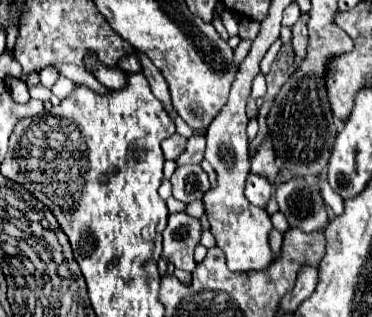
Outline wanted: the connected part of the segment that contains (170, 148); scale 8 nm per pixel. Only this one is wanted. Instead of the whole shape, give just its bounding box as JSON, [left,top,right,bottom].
[162,133,186,159]

